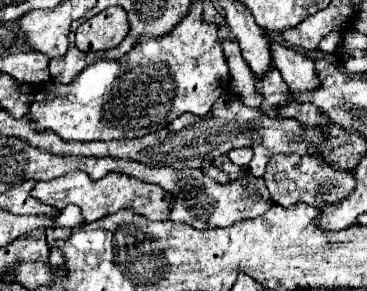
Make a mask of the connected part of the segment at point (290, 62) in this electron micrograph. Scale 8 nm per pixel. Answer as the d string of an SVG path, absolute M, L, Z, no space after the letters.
M270 42L270 48L274 64L280 70L284 82L288 84L292 96L320 88L320 78L312 58L302 56L296 50L288 50L276 42Z

